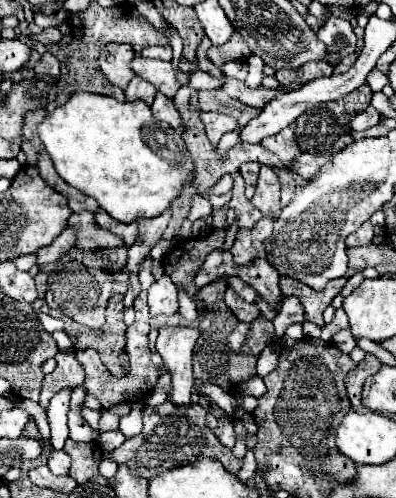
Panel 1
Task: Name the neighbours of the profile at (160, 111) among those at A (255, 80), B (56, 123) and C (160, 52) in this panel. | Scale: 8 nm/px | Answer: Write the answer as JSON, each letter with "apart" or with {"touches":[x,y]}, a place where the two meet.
{"A":"apart","B":{"touches":[162,120]},"C":"apart"}

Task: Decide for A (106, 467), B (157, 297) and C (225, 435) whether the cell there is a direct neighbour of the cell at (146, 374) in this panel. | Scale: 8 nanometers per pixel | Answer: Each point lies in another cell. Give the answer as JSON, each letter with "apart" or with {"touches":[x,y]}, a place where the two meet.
{"A":"apart","B":{"touches":[147,300]},"C":"apart"}

